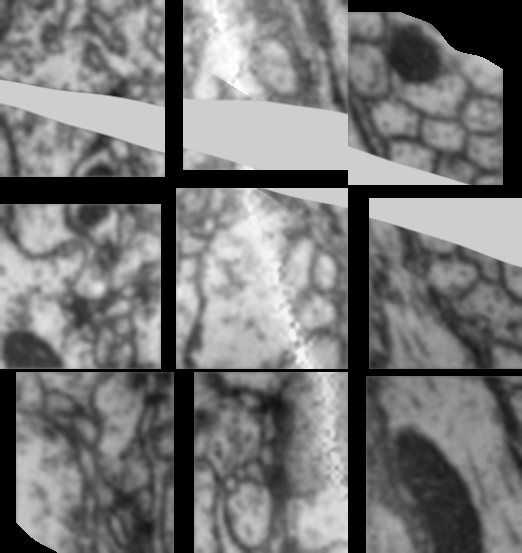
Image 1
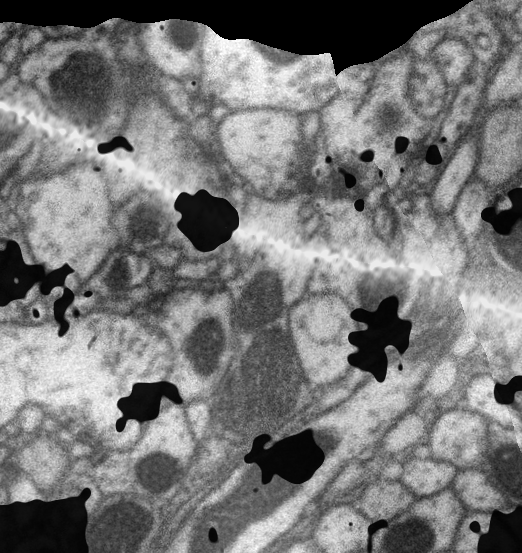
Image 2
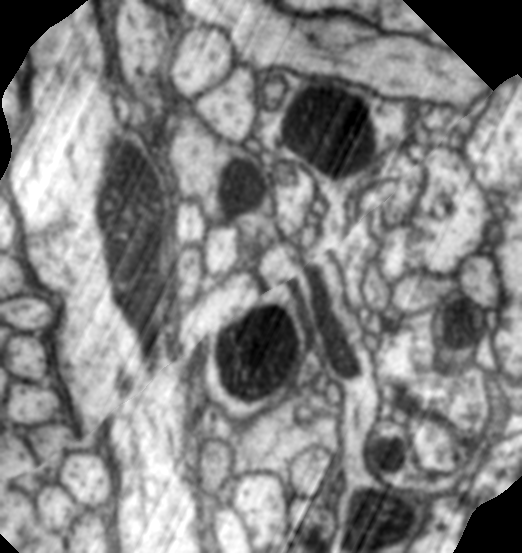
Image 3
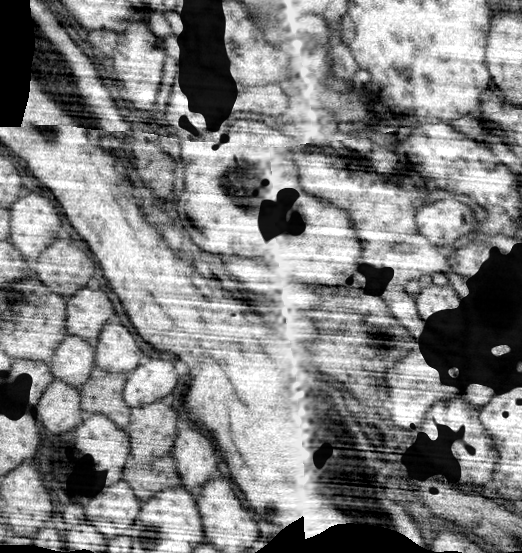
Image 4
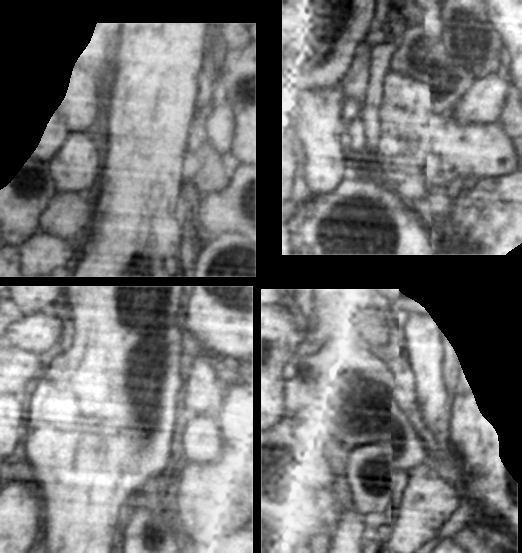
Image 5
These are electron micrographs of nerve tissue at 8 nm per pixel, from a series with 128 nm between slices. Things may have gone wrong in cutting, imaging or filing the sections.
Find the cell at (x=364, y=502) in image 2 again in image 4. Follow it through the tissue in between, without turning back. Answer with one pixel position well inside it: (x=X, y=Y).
(x=65, y=267)

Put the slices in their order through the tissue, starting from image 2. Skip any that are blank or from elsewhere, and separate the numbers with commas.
2, 5, 3, 4, 1

